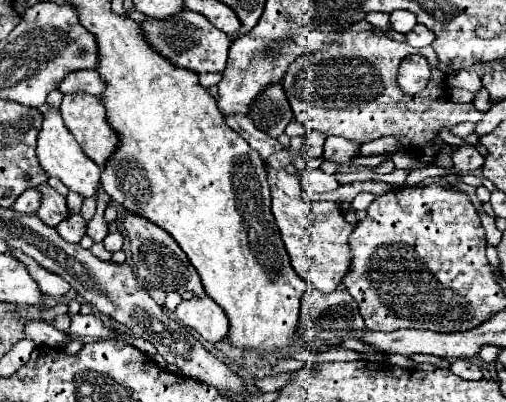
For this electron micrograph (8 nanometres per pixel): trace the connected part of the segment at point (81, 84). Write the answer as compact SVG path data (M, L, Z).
M83 69L77 73L69 73L69 77L65 77L65 81L59 85L59 91L63 95L73 95L73 93L89 93L95 95L97 99L103 97L107 85L105 81L99 77L97 71L91 69Z

